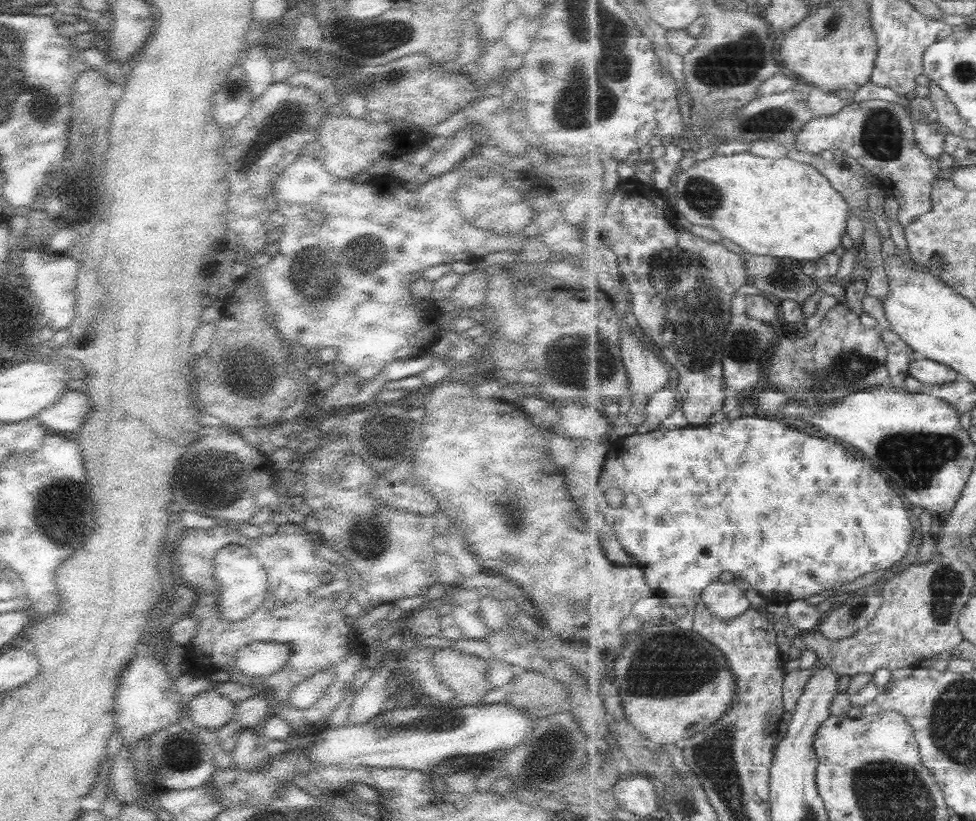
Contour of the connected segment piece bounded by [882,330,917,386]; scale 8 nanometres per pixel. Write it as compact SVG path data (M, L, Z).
M886 330L882 333L888 344L889 351L889 371L891 378L898 386L904 386L904 382L912 376L911 366L916 362L916 351L914 351L906 341L896 332Z

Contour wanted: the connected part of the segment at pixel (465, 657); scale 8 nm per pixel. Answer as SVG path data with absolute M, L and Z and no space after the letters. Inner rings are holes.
M454 646L438 649L431 659L439 677L455 690L455 696L461 702L460 706L481 704L482 698L492 689L487 679L490 663L495 661L492 657L488 660L478 658Z

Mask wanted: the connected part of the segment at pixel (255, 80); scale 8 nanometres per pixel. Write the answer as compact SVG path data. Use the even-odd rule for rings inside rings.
M252 45L247 57L242 63L245 70L245 78L253 98L262 96L274 83L273 80L273 58L268 58L264 46Z

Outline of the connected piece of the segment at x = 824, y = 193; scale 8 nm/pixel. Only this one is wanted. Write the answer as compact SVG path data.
M750 151L733 155L714 155L698 161L690 170L676 176L676 207L681 215L693 224L709 226L723 238L729 238L745 252L791 258L802 261L818 261L842 246L848 233L851 217L849 201L820 169L812 163L804 164L793 158L762 158Z

